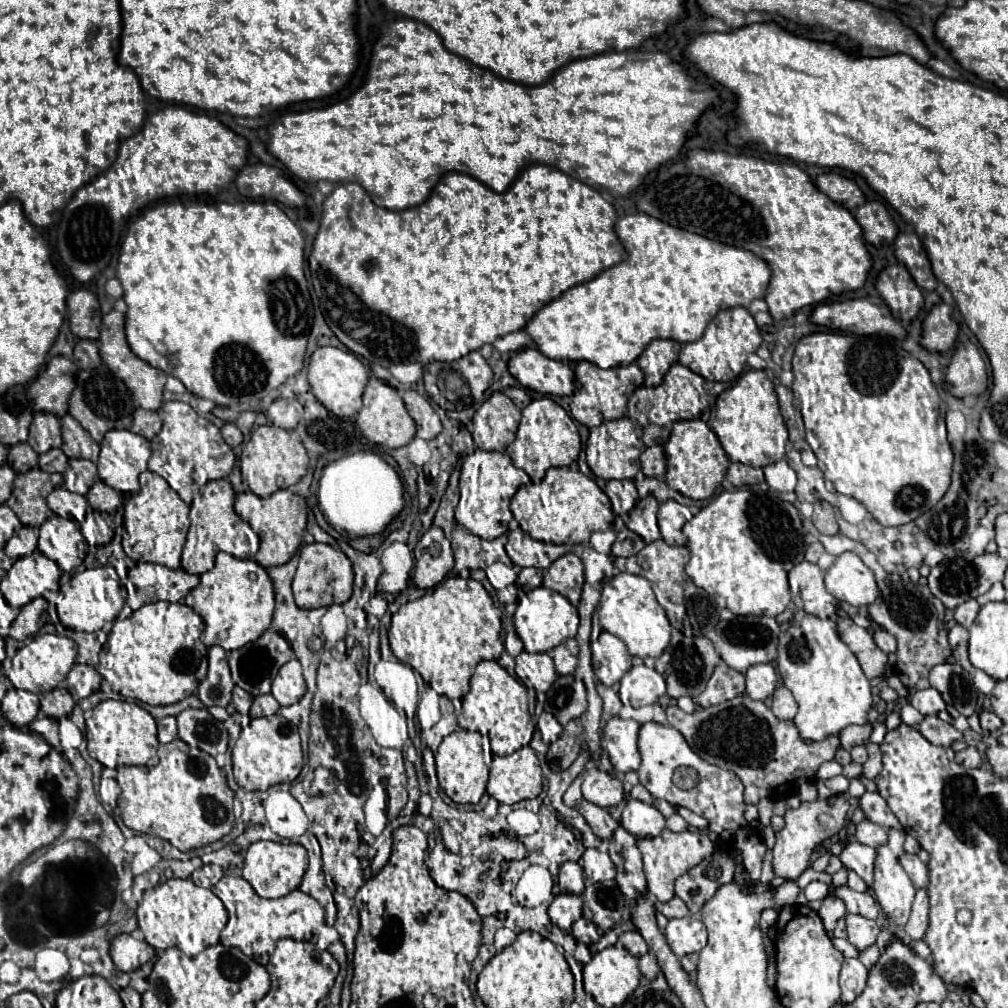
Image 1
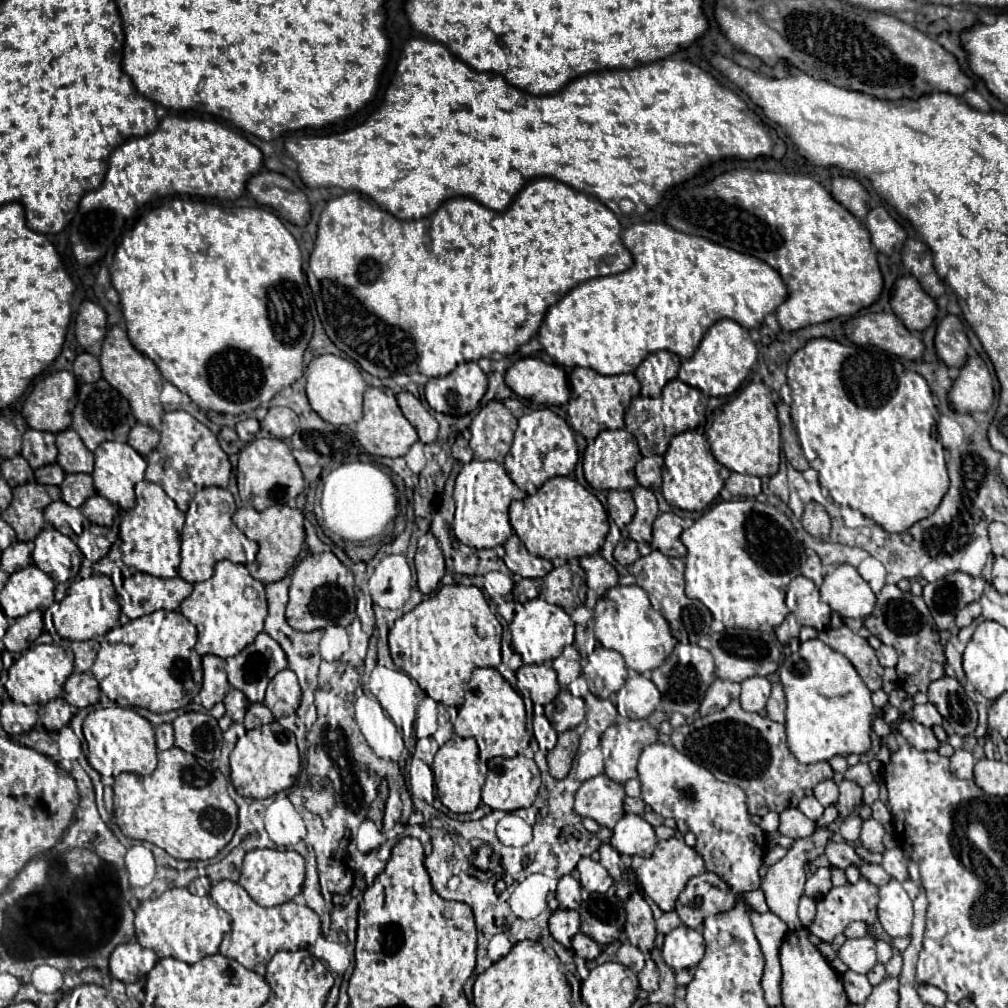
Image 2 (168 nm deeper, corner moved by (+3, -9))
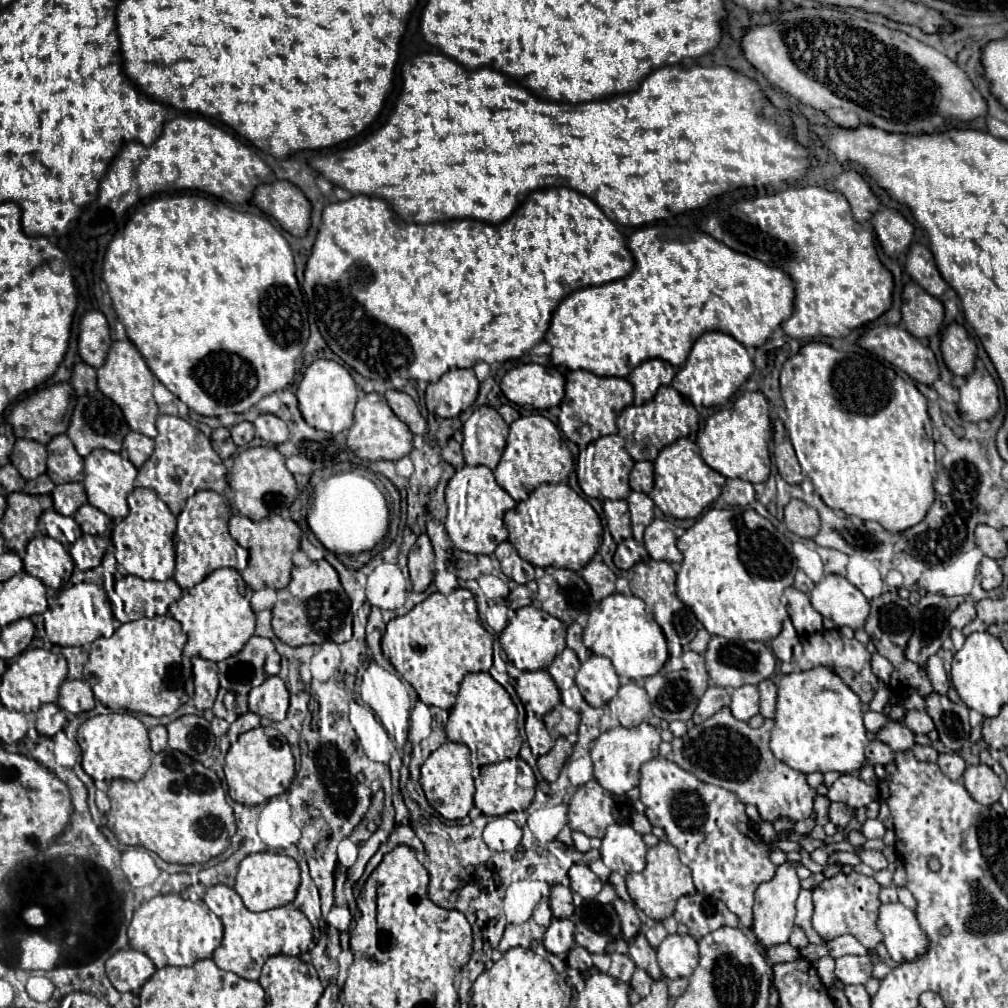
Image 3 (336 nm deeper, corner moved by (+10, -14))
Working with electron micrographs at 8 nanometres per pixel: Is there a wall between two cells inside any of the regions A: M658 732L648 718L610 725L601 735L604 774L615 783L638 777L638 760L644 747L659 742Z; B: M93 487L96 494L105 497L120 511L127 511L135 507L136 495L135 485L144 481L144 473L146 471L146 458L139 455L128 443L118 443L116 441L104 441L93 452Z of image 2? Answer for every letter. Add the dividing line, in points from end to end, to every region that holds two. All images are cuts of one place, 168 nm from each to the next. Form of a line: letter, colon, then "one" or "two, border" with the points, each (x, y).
A: one
B: one

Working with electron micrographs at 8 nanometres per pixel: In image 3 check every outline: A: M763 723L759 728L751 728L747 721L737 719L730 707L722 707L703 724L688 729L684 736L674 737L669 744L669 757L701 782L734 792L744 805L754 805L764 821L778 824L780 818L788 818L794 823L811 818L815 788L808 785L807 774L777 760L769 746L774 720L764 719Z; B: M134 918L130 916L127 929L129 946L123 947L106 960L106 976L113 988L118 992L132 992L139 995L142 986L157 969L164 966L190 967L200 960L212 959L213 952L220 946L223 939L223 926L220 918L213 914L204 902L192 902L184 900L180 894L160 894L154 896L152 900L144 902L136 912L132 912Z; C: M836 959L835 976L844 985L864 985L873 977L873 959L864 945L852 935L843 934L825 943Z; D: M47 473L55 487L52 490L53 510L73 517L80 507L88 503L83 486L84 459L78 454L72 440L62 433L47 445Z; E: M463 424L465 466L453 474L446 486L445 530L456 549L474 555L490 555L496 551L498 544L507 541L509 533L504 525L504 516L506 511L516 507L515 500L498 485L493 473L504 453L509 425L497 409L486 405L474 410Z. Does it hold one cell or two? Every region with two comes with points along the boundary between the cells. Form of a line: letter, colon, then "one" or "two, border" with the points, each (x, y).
A: one
B: two, border (128, 946), (141, 951), (157, 968)
C: two, border (869, 953), (861, 955), (844, 954), (835, 958)
D: two, border (82, 483), (79, 481), (68, 481), (55, 485)
E: two, border (465, 465), (481, 464), (493, 470)

